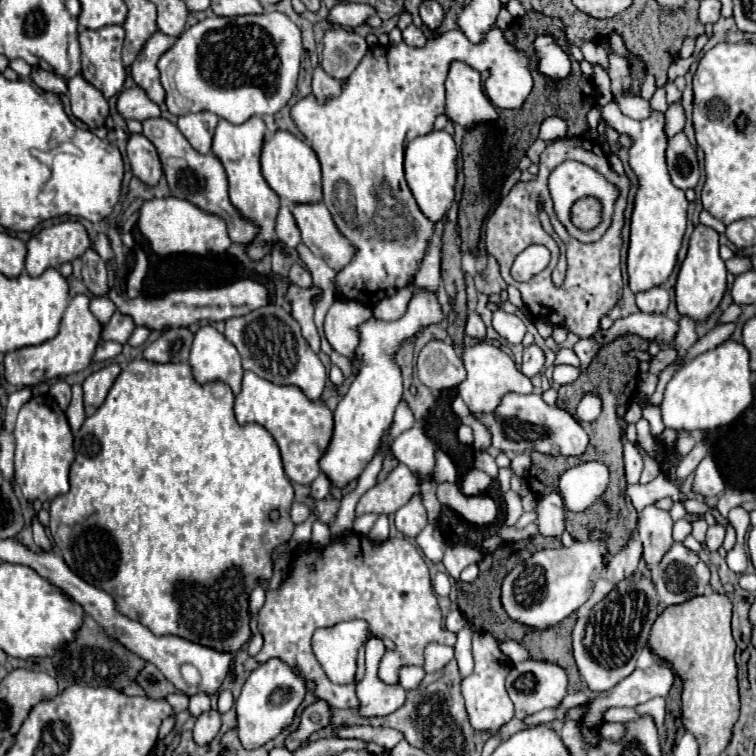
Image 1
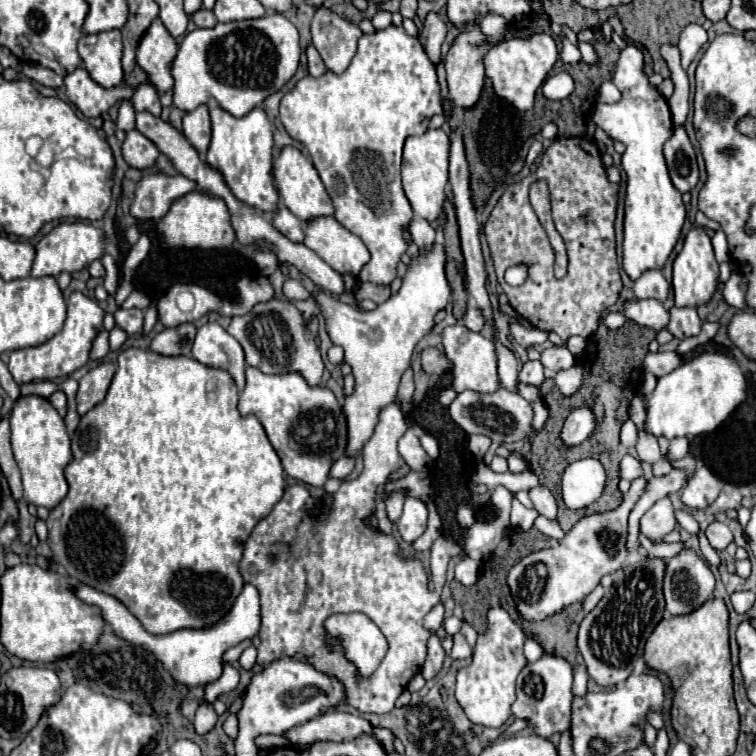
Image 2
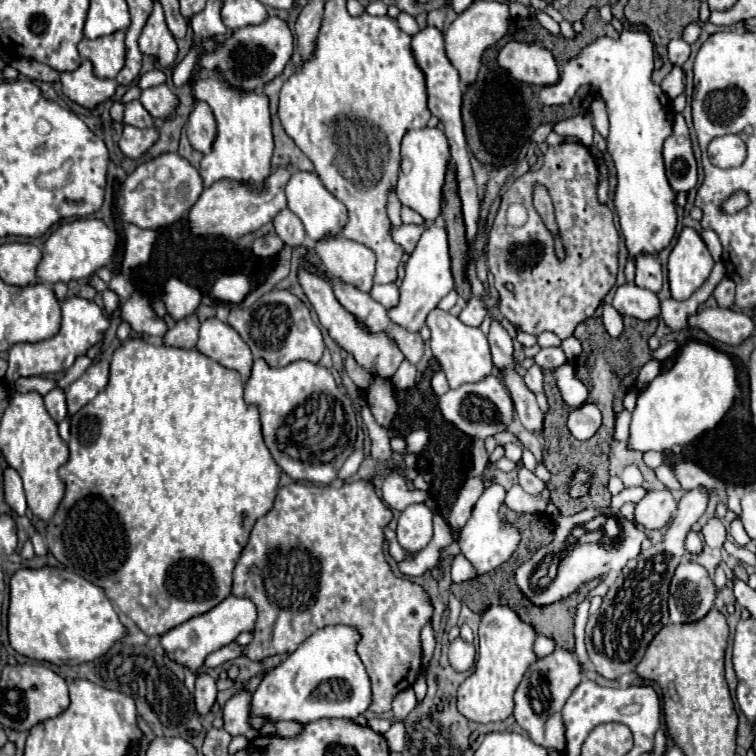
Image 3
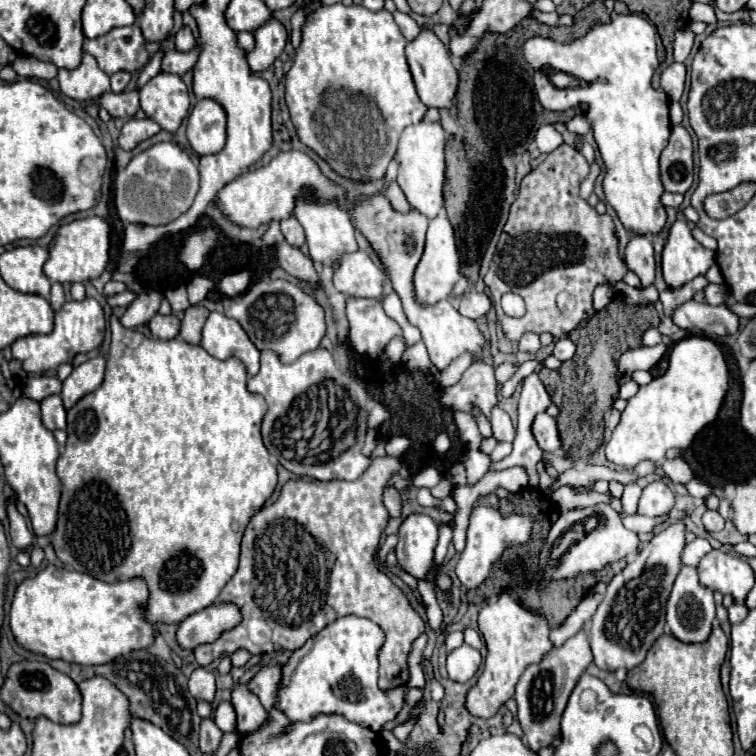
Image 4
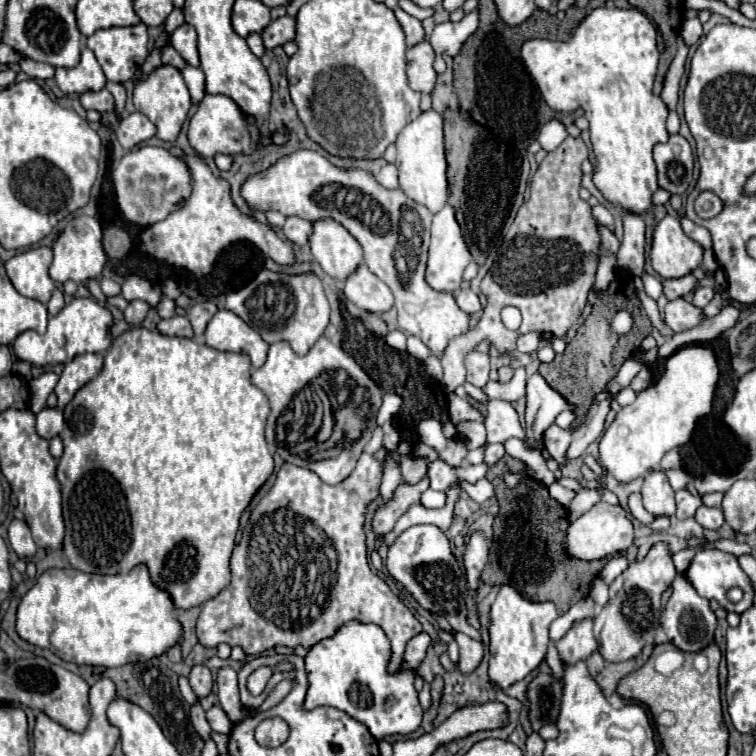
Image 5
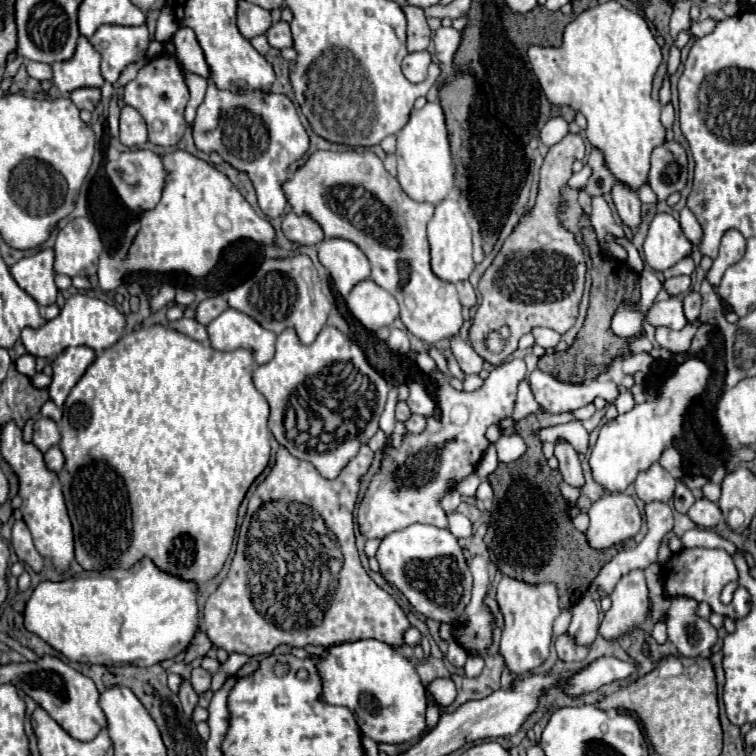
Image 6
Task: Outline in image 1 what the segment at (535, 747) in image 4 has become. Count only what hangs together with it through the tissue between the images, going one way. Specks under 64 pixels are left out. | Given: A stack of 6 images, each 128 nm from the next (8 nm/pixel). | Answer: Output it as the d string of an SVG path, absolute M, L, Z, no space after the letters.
M530 658L526 662L520 662L520 664L512 666L512 672L508 674L508 680L506 680L506 688L508 688L508 694L514 702L516 718L522 720L522 718L526 718L534 712L540 712L544 708L558 708L562 698L566 696L568 676L566 676L566 670L558 664Z

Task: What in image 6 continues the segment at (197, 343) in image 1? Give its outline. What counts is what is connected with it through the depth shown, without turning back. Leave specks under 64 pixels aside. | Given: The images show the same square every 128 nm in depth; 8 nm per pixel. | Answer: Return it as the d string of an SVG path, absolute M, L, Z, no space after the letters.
M236 308L224 310L218 318L208 324L210 344L216 350L246 348L252 352L258 364L266 364L274 356L276 334L262 328L254 318Z

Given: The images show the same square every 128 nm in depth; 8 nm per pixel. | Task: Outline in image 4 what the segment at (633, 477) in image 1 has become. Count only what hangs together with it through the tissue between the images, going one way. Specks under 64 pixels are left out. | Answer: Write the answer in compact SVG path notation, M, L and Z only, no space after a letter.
M636 482L624 486L624 494L622 494L620 500L622 500L622 510L624 510L626 514L636 514L640 494L642 494L642 488L640 488Z

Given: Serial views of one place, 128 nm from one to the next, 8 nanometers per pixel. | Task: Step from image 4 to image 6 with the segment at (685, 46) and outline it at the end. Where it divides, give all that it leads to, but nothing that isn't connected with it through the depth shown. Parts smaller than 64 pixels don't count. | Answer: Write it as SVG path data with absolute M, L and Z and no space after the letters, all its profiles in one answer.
M706 18L706 20L700 20L700 22L694 22L692 24L692 28L690 28L690 32L692 32L692 36L696 36L696 38L700 38L700 36L706 36L706 34L710 34L714 28L716 28L716 20L712 20L712 18Z

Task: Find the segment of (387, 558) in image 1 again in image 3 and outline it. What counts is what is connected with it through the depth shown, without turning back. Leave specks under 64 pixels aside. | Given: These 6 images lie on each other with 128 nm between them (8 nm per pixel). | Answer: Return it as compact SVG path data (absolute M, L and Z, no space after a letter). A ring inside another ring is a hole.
M376 378L368 386L368 406L376 418L376 422L386 429L393 429L393 420L398 406L392 398L392 384L384 378ZM356 480L356 482L340 482L330 486L315 486L308 482L292 482L284 488L278 490L276 494L276 502L272 506L272 510L262 516L260 520L256 520L252 532L250 532L250 540L236 564L236 570L234 570L234 580L232 580L232 594L234 596L240 596L240 598L250 598L254 604L256 604L256 610L258 610L258 620L256 620L256 626L254 626L254 638L252 642L246 646L240 646L236 641L232 642L233 649L231 654L231 644L222 646L220 650L212 652L206 656L204 664L208 668L214 668L214 666L220 666L224 662L233 660L237 656L248 656L250 660L264 660L268 656L274 656L274 654L292 654L312 632L316 632L318 628L324 628L324 626L334 626L334 624L352 624L356 628L360 628L360 634L362 634L362 640L358 644L358 652L360 652L360 658L364 660L364 666L368 668L368 674L370 674L370 680L372 680L372 712L388 712L392 706L392 700L394 696L406 688L410 688L416 680L416 676L420 674L420 660L422 660L422 648L420 648L420 630L424 628L424 624L428 624L430 616L432 616L432 606L430 606L430 600L426 596L426 592L412 584L410 580L406 578L398 578L392 574L390 566L386 564L384 560L384 552L382 552L382 544L384 544L384 528L386 524L392 520L392 510L384 504L384 500L376 494L374 490L374 484L370 480Z

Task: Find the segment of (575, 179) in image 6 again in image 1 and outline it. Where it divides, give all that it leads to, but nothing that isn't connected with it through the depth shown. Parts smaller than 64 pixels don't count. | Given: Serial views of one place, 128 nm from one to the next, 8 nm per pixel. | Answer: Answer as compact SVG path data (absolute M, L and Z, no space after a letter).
M611 101L602 108L600 120L604 120L618 134L628 134L632 144L628 150L628 164L638 178L638 192L634 196L634 210L630 220L630 246L628 246L628 276L632 292L642 292L664 284L676 266L676 254L682 246L686 230L686 208L688 200L680 192L666 170L666 134L664 134L664 114L652 112L646 120L626 118L616 102Z

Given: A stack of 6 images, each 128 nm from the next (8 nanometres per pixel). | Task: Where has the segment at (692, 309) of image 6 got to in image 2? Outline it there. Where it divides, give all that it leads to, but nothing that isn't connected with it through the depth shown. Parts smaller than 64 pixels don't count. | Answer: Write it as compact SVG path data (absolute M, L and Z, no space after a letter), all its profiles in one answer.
M734 272L728 282L724 284L724 290L722 290L722 296L724 296L724 302L728 306L734 306L734 308L746 308L744 304L744 288L748 286L748 282L744 280L742 274Z

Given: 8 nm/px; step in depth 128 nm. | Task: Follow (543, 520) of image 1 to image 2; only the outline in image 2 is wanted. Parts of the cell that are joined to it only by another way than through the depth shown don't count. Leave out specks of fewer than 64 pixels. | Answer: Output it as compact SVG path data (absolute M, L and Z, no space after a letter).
M536 486L536 488L528 490L528 494L530 494L530 500L532 500L534 508L542 516L546 516L550 520L556 520L556 498L552 496L552 492L546 486Z

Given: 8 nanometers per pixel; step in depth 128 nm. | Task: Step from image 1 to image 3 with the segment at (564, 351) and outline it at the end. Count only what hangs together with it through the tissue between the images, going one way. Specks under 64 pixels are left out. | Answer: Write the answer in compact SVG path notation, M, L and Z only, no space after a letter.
M542 348L536 356L534 362L542 368L542 370L556 370L558 366L566 364L566 356L560 348Z

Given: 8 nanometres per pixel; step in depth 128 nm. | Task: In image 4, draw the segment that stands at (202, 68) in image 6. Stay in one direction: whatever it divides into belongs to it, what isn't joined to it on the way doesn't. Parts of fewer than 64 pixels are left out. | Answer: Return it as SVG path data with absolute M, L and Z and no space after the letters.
M182 26L176 32L174 42L176 42L176 50L178 52L190 52L192 48L196 48L196 38L194 38L194 34L192 34L192 30L188 26Z

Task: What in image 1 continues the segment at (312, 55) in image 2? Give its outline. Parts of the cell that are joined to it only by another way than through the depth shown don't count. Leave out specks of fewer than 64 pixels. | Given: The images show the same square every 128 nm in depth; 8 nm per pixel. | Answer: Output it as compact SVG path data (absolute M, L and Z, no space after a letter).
M316 66L314 74L312 74L312 92L318 100L326 100L328 96L336 96L336 92L340 92L340 84L342 84L342 80L328 76L322 66Z

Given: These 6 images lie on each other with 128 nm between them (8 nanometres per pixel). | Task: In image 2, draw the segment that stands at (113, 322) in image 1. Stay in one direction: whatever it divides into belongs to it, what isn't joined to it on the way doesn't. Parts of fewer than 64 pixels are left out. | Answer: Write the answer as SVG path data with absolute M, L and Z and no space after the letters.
M118 308L114 312L114 318L116 318L116 326L126 330L128 334L142 332L142 326L144 326L144 312L142 310L138 310L138 308L130 308L130 310Z

